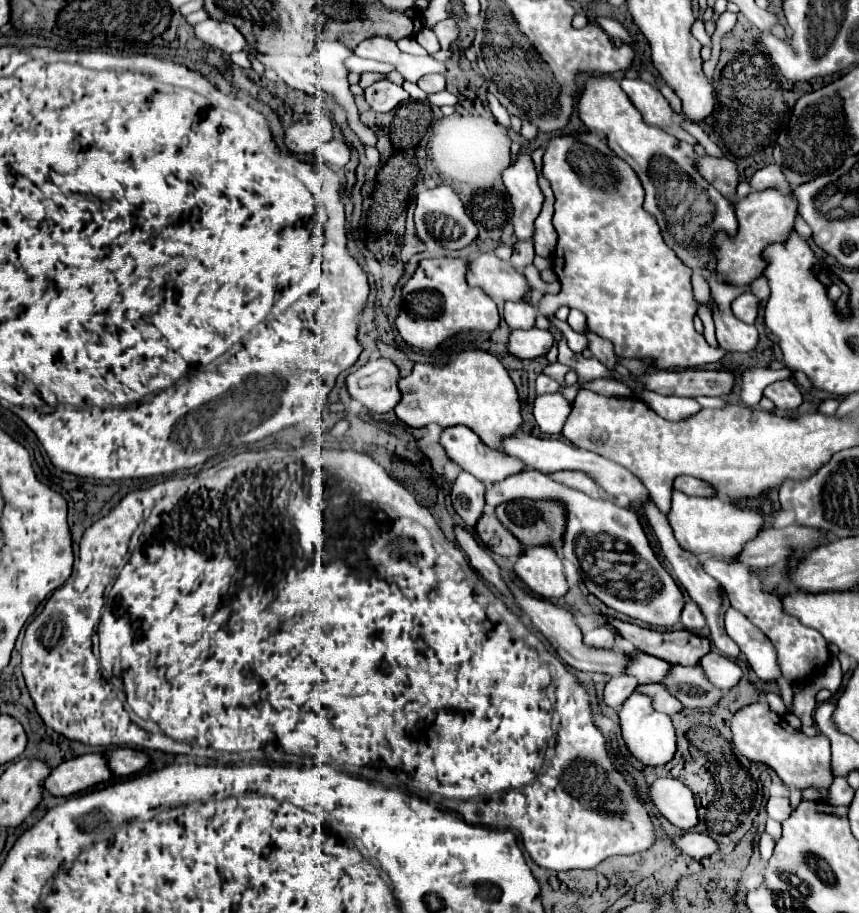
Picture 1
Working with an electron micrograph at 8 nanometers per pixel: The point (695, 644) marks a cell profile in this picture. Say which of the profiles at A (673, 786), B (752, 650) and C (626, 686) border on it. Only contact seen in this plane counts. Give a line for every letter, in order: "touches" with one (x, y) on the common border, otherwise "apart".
A: apart
B: apart
C: apart

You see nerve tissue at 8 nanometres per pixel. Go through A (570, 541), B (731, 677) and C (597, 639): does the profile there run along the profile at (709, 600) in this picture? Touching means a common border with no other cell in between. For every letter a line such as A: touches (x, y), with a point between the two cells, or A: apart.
A: touches (675, 579)
B: touches (723, 654)
C: apart

